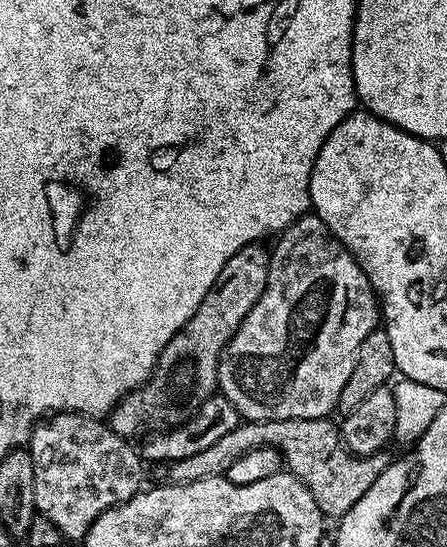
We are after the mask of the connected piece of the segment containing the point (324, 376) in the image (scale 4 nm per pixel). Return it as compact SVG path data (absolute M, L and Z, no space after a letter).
M314 211L304 213L289 228L278 234L276 241L279 242L276 243L275 249L273 245L273 248L270 250L269 279L265 283L265 291L261 295L261 299L257 299L253 311L249 311L249 315L245 315L241 327L237 327L237 331L233 335L233 339L229 339L229 343L223 348L223 354L219 360L219 383L217 389L222 396L229 399L229 403L233 403L233 407L237 407L240 418L243 421L330 418L332 416L331 412L333 414L336 412L339 396L341 395L341 387L345 387L349 375L353 375L353 367L357 363L361 342L365 339L365 335L369 335L369 331L373 331L380 324L381 305L377 300L375 289L370 285L365 271L355 262L353 254L331 234L329 227L325 227L323 220Z

